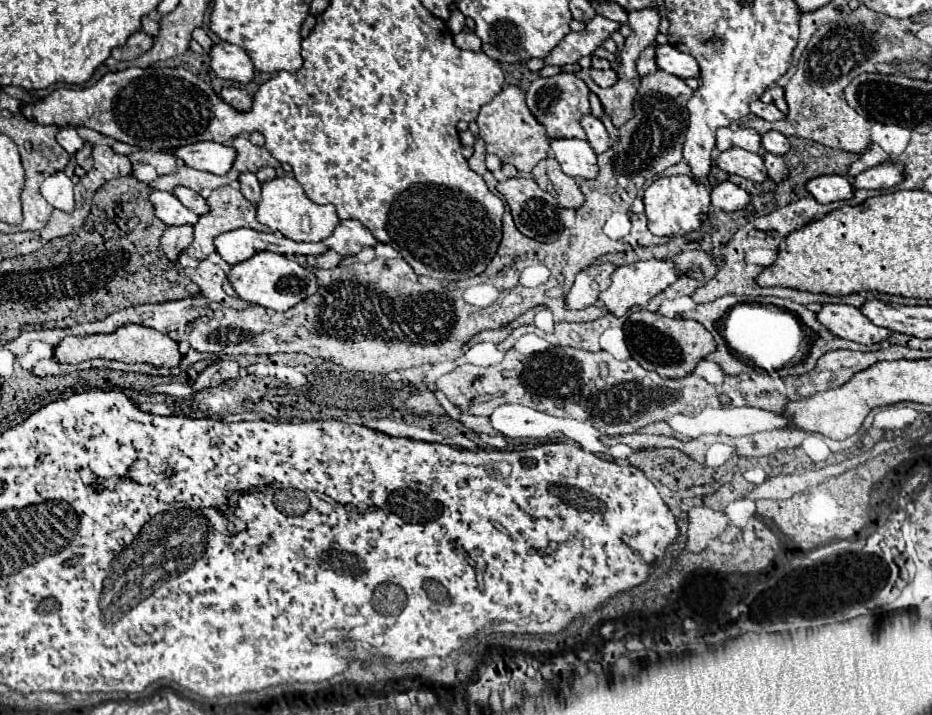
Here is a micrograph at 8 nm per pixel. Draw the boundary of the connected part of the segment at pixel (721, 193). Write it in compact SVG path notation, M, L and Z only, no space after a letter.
M721 182L711 192L713 208L723 210L723 212L743 210L749 202L751 202L751 196L743 188L739 188L737 184L731 184L731 182Z

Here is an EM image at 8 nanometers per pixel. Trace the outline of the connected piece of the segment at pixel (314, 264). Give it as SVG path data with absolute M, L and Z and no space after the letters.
M333 250L321 254L321 256L307 256L307 264L311 268L323 268L323 270L329 270L329 268L335 268L337 264L341 262L341 256L335 254Z

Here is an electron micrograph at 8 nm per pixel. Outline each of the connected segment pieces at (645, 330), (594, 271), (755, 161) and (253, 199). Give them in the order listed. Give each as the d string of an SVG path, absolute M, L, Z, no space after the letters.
M639 310L627 318L623 330L633 360L637 360L645 370L657 372L661 378L683 378L691 374L707 354L717 350L711 332L705 326L699 326L695 320L675 320Z
M601 264L601 266L589 266L587 270L579 272L569 294L565 296L565 308L567 310L581 310L597 302L599 294L607 290L611 284L611 274L617 266L615 264Z
M731 148L719 154L717 166L727 174L739 174L751 182L765 182L767 168L761 154L753 154L741 148Z
M241 174L239 190L251 204L257 204L261 198L261 184L259 184L255 174Z

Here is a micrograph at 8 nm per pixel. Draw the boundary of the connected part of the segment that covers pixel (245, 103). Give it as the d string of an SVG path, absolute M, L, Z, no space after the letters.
M235 86L223 88L219 96L223 98L223 102L227 102L237 112L247 112L251 108L251 102L253 102L253 98L243 88L235 88Z

